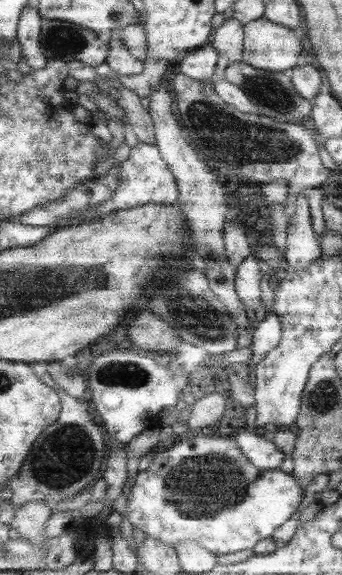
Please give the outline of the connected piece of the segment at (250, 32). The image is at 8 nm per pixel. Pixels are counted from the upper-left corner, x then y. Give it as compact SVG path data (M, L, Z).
M263 17L242 23L242 27L241 62L274 73L289 71L295 66L301 44L293 30Z

